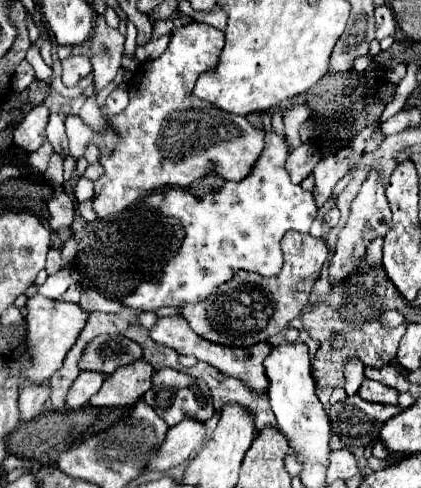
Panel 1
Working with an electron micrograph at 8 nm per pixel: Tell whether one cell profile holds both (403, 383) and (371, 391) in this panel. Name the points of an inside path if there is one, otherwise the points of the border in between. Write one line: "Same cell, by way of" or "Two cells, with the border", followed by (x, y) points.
Two cells, with the border (365, 378), (377, 381), (381, 384), (385, 384), (385, 386), (389, 386), (389, 388), (394, 388), (394, 391), (400, 393)

